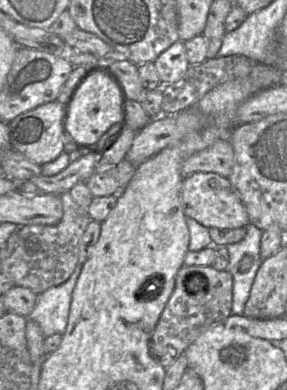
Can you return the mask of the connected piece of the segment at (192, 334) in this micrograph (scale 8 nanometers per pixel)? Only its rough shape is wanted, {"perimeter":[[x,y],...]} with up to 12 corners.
{"perimeter":[[183,265],[149,340],[165,369],[232,314],[233,277]]}

